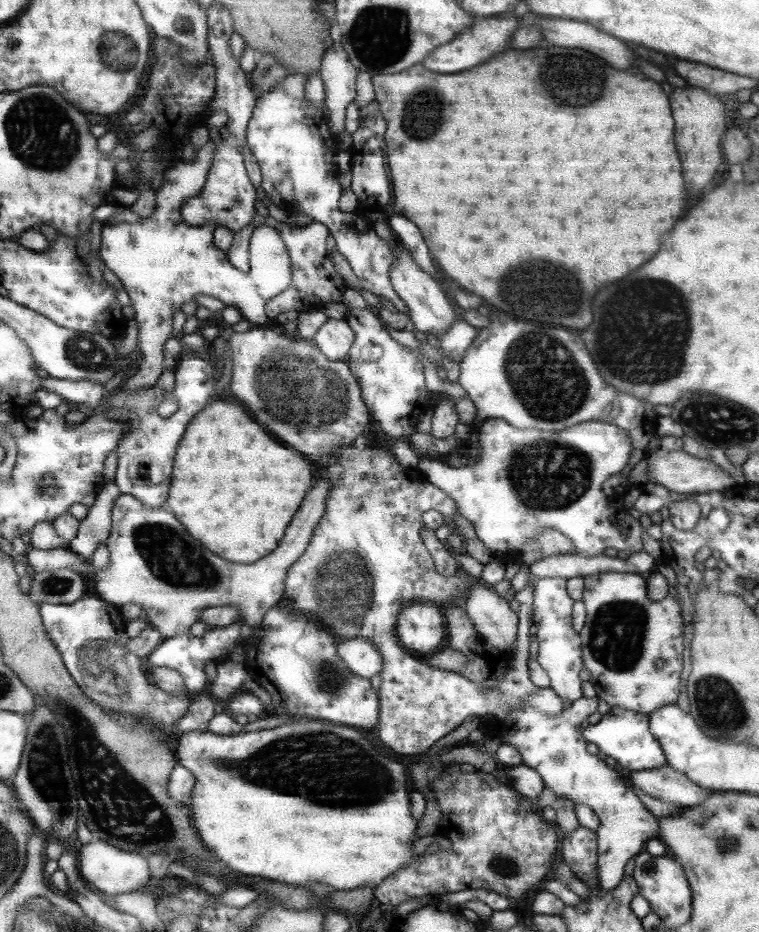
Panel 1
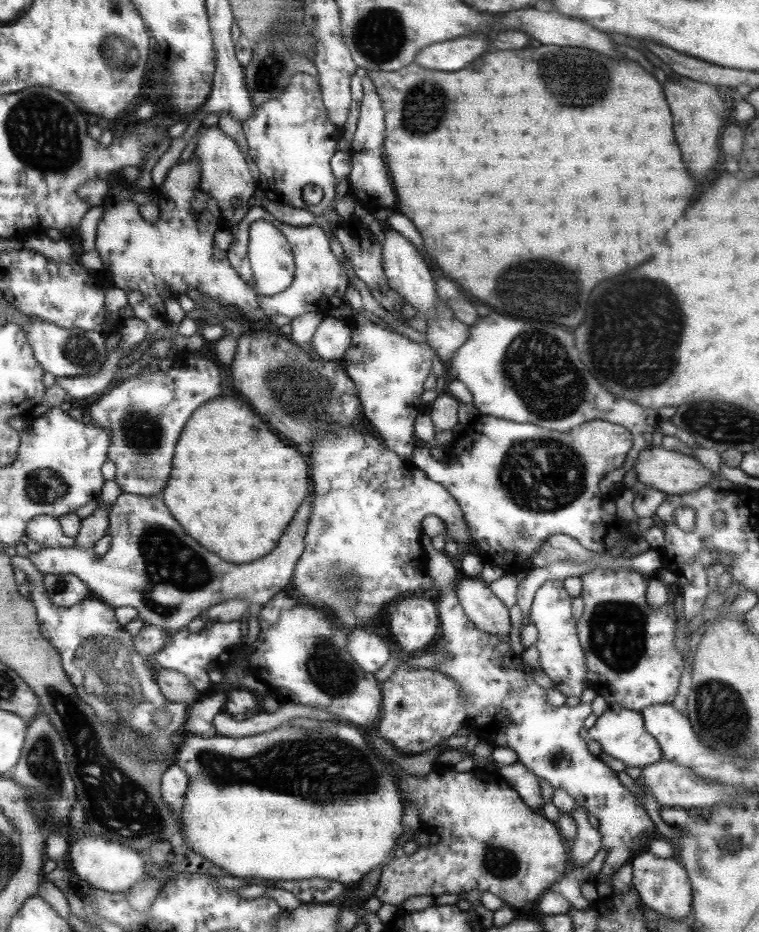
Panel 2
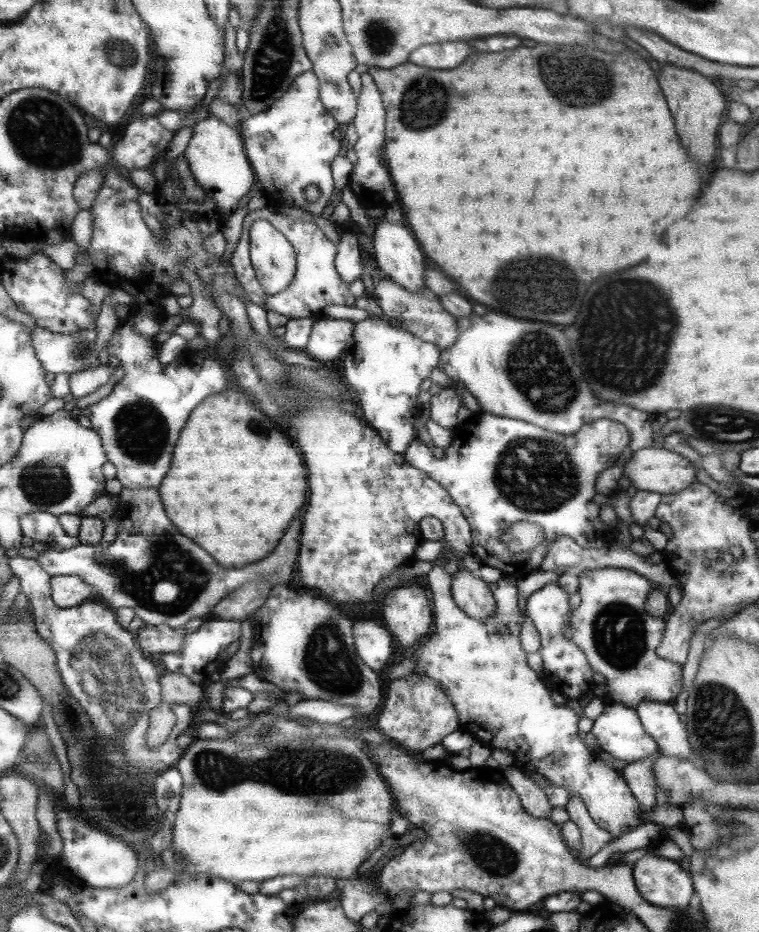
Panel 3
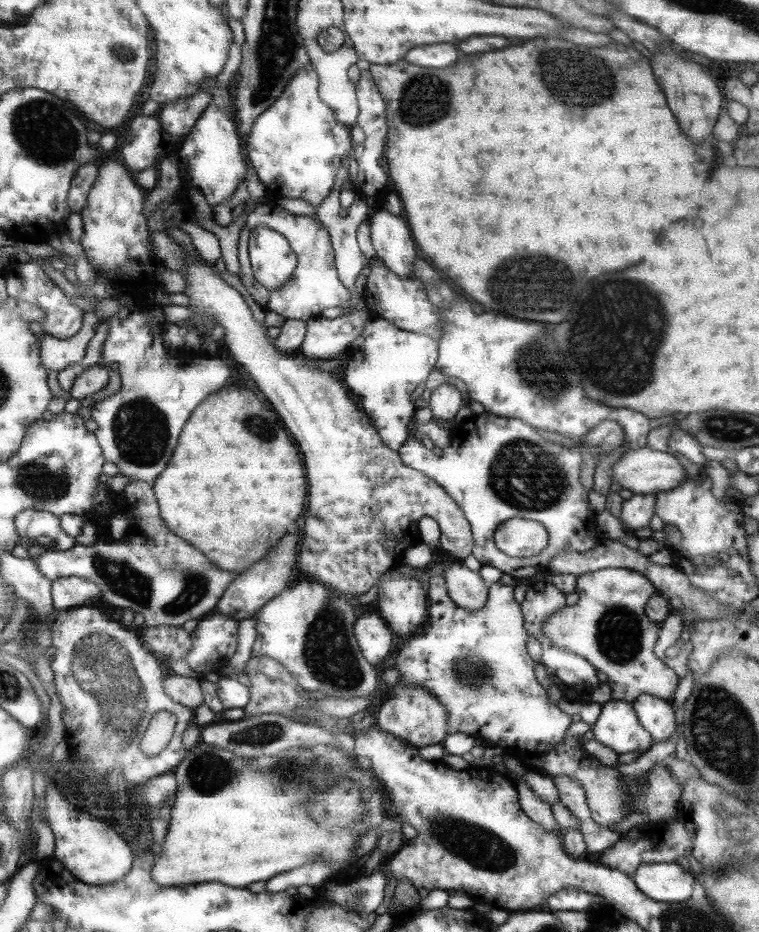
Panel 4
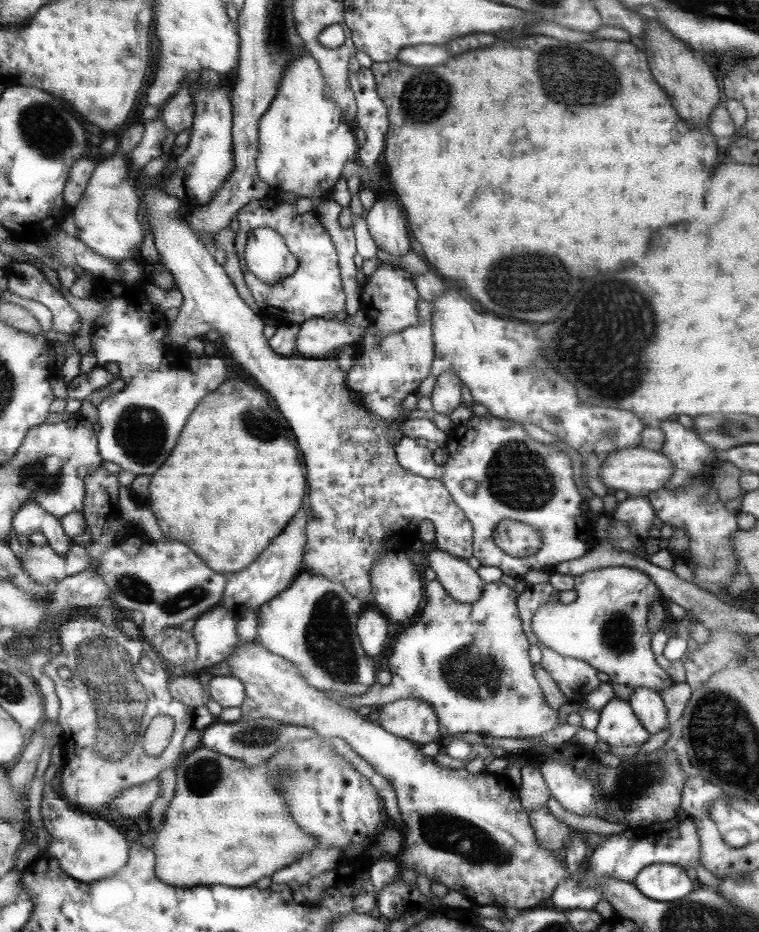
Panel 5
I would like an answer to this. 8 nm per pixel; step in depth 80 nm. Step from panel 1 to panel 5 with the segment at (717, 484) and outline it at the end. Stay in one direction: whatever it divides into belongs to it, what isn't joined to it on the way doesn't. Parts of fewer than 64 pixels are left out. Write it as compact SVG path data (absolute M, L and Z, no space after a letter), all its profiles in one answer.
M641 446L615 451L606 456L599 468L603 486L611 490L623 491L628 497L646 498L651 492L665 486L674 470L670 459L659 451L645 449Z

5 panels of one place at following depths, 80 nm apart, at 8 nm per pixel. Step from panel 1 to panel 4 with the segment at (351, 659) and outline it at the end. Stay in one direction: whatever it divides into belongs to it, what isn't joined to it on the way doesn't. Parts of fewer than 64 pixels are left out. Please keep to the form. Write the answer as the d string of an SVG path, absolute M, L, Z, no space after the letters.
M368 613L354 622L354 635L362 655L371 664L381 662L393 642L393 634L386 622L377 614Z

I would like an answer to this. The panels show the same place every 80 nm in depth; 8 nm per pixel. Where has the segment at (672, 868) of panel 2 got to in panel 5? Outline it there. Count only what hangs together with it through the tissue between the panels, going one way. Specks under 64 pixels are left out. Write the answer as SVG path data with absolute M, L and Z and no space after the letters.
M650 864L632 883L643 896L659 902L681 902L696 886L683 868L673 864Z

